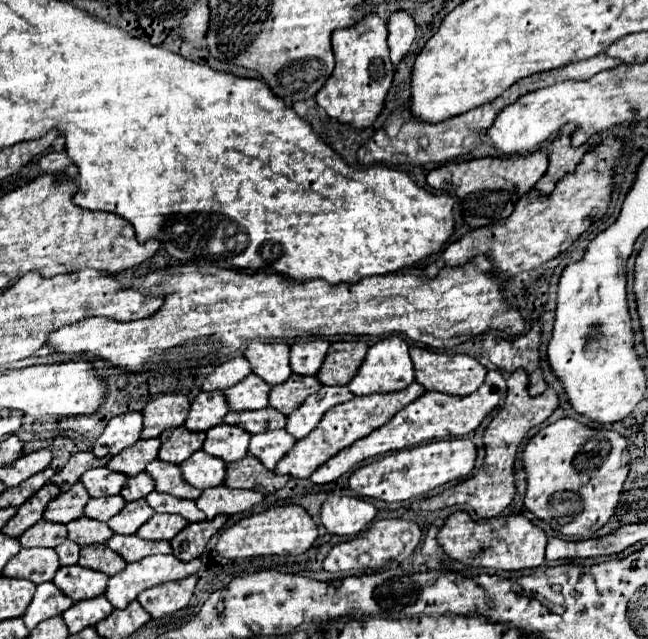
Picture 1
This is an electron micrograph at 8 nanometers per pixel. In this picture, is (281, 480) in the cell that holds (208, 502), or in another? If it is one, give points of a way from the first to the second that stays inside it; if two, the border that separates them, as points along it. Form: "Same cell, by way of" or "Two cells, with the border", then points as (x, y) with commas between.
Two cells, with the border (223, 484), (225, 487), (230, 487), (231, 489), (250, 489), (253, 491), (258, 491), (259, 493), (263, 493), (263, 495), (266, 498)

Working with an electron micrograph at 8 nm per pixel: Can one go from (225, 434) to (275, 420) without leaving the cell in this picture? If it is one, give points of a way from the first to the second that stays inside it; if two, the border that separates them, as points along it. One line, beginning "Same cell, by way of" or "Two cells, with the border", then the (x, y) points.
Two cells, with the border (224, 422), (227, 423), (227, 425), (241, 427), (242, 430), (247, 431), (247, 433), (250, 433), (252, 436)

